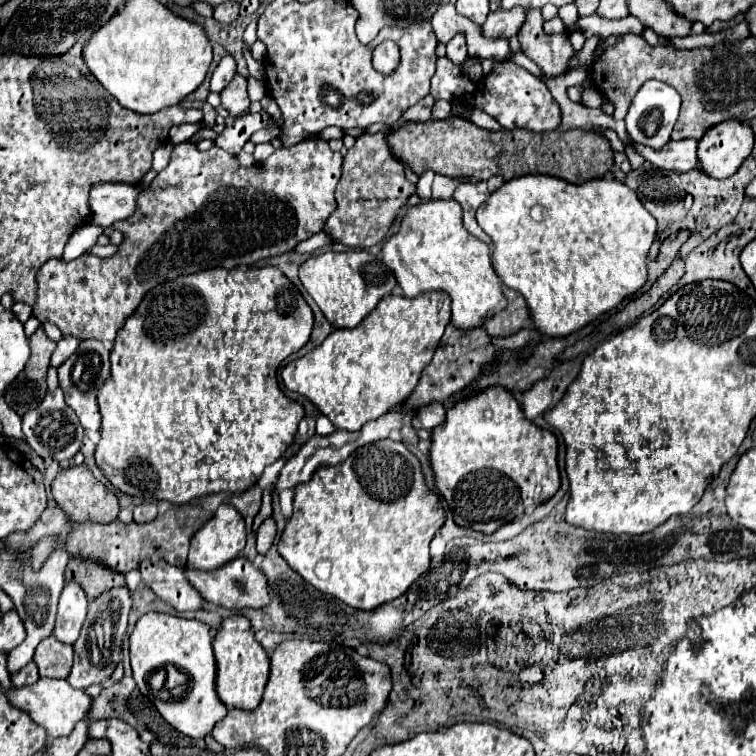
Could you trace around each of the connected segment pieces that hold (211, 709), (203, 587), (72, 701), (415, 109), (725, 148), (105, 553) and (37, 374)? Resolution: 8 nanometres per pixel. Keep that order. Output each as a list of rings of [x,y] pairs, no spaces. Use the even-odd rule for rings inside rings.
[[[147,612],[139,618],[135,630],[129,636],[129,650],[133,678],[141,694],[145,694],[153,704],[155,694],[159,696],[159,704],[155,704],[155,708],[159,710],[163,720],[169,722],[175,730],[193,740],[199,740],[211,734],[213,726],[223,720],[223,716],[227,716],[227,708],[221,704],[215,692],[215,658],[211,648],[211,632],[207,624],[173,614]],[[165,664],[173,664],[179,672],[185,672],[189,676],[189,682],[183,684],[183,692],[179,696],[177,692],[159,692],[151,686],[151,676],[165,668]]]
[[[245,556],[231,560],[231,564],[225,564],[223,568],[219,568],[215,572],[199,572],[199,570],[187,570],[185,568],[185,576],[199,590],[199,594],[215,606],[223,606],[223,608],[229,608],[229,610],[243,610],[243,608],[259,610],[259,608],[265,608],[271,602],[267,576],[263,576],[261,568],[257,568]]]
[[[39,678],[33,686],[15,688],[13,692],[7,694],[7,698],[17,708],[29,712],[31,718],[39,726],[43,726],[51,738],[69,736],[69,732],[75,728],[75,724],[79,720],[89,718],[89,712],[91,712],[91,696],[83,690],[71,688],[71,684],[67,684],[67,680],[61,680],[61,678]]]
[[[425,96],[419,104],[411,106],[409,112],[403,112],[403,120],[413,120],[413,122],[425,122],[431,118],[431,106],[433,106],[433,98]]]
[[[725,120],[723,124],[709,128],[707,136],[703,136],[703,140],[699,140],[697,156],[699,156],[701,168],[709,176],[721,180],[721,178],[729,178],[741,166],[741,162],[751,154],[751,150],[753,150],[751,126],[743,124],[743,120]]]
[[[201,504],[195,506],[177,506],[171,508],[163,514],[159,514],[155,520],[137,524],[129,522],[123,524],[121,520],[113,522],[75,522],[71,524],[69,534],[65,536],[65,548],[69,556],[79,556],[79,558],[93,558],[105,568],[113,568],[119,574],[127,574],[129,570],[137,570],[143,560],[147,560],[153,554],[159,554],[165,558],[169,564],[183,568],[187,564],[187,552],[189,552],[189,542],[193,532],[199,530],[199,524],[203,520],[209,520],[211,512],[205,510]]]
[[[37,328],[37,332],[29,338],[29,346],[31,358],[27,362],[27,368],[5,392],[5,402],[17,414],[27,414],[31,408],[37,408],[43,402],[43,396],[47,394],[45,376],[51,354],[55,350],[55,342],[47,338],[43,328]]]

